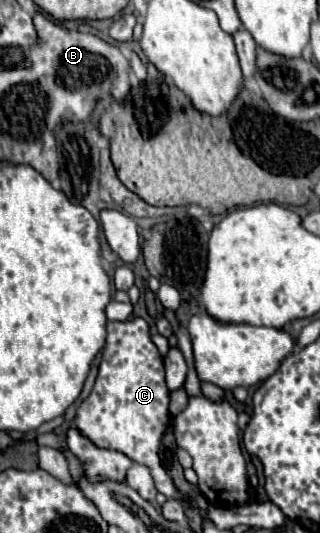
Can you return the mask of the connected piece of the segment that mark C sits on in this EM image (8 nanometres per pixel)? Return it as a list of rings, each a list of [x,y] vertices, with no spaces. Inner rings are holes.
[[[140,316],[128,318],[124,322],[108,320],[106,332],[108,336],[94,388],[90,396],[80,402],[72,426],[94,446],[122,452],[130,460],[148,466],[156,490],[166,498],[180,500],[182,496],[176,492],[170,476],[160,464],[160,444],[170,422],[170,392],[164,382],[164,362],[150,338],[148,324]]]

